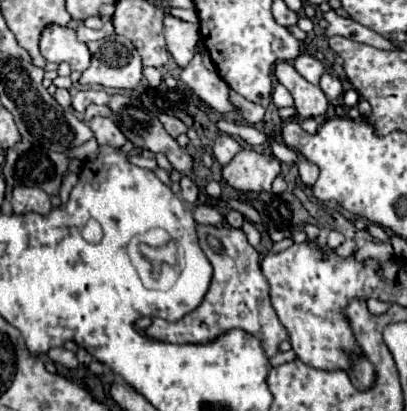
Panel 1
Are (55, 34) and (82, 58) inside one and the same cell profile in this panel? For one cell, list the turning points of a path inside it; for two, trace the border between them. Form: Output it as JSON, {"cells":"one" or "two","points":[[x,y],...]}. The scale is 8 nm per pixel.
{"cells":"one","points":[[67,50]]}

